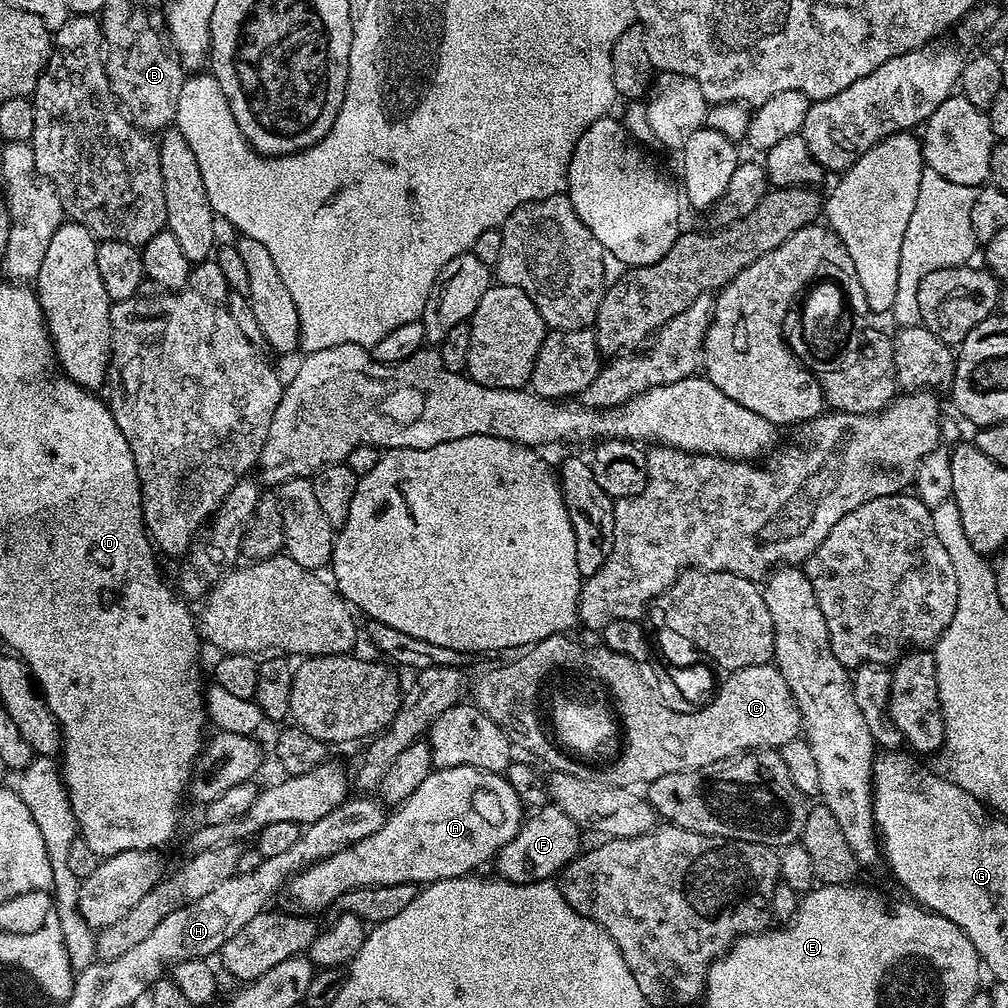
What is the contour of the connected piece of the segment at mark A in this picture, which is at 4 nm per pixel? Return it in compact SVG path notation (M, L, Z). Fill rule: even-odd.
M454 766L453 768L436 768L429 776L422 781L422 786L418 786L418 790L414 790L414 794L410 794L410 798L406 798L406 802L399 805L395 809L396 812L385 819L384 824L374 834L370 834L366 838L362 838L358 842L354 842L350 846L339 849L332 856L326 857L324 860L318 860L315 864L309 864L307 868L295 873L291 877L290 883L287 885L288 892L287 907L296 914L317 914L323 908L331 909L335 905L336 900L342 894L352 892L355 888L369 888L370 886L390 886L391 884L415 884L417 886L431 885L433 880L454 880L457 878L467 877L475 868L480 868L484 863L491 861L502 850L502 846L506 846L506 842L510 842L514 838L514 834L518 834L520 825L526 819L526 808L521 801L521 795L517 792L515 786L508 781L507 775L499 772L488 772L486 769L475 768L474 766Z

